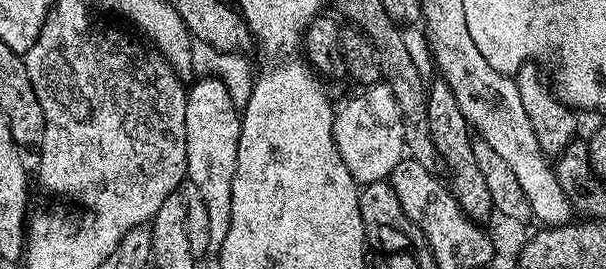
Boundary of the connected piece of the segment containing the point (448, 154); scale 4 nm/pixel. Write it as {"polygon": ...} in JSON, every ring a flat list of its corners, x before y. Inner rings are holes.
{"polygon":[[436,77,428,83,428,136,434,141,441,160,452,166,452,176,446,179,446,186,458,205,471,219,485,221,493,218,494,208,490,201,490,189,478,169,478,161,474,161,472,141,473,132,468,126,466,117,462,117,462,109,458,109,454,93,450,93,450,85,441,77]]}

